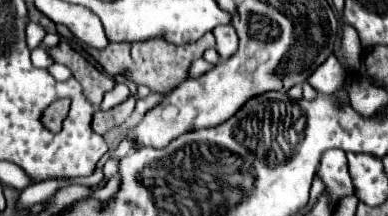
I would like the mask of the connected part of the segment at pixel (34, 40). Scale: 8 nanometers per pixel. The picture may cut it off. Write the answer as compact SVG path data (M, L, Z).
M37 24L27 26L27 44L31 46L31 50L37 48L37 46L43 42L43 36L45 36L43 26L37 26Z

